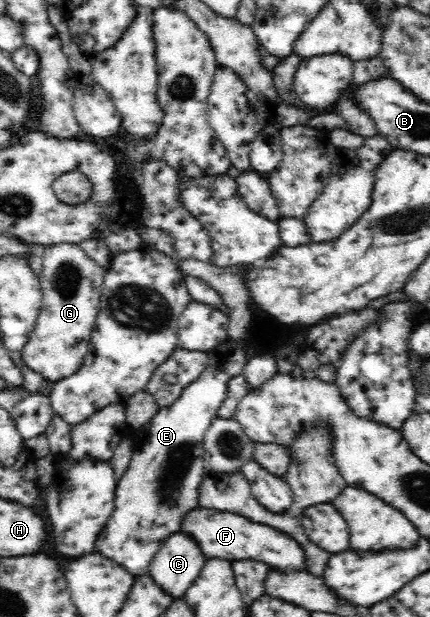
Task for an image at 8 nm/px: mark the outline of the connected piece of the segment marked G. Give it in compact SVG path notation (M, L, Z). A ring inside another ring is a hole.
M78 244L45 247L40 285L43 304L33 332L22 348L23 364L43 378L57 382L77 372L90 347L90 336L100 311L101 285L106 269L93 261Z

